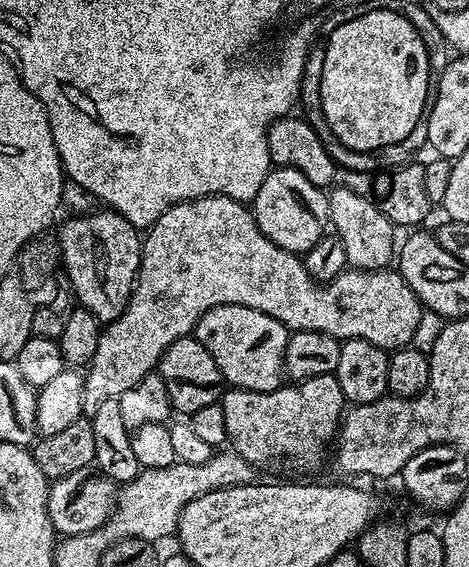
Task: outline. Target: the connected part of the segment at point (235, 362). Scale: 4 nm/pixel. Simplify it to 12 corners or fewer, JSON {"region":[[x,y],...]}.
{"region":[[215,306],[195,339],[222,381],[282,387],[289,329],[251,306]]}

